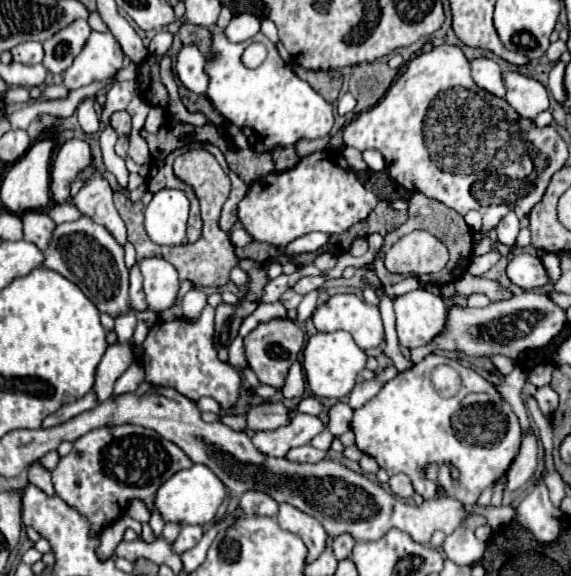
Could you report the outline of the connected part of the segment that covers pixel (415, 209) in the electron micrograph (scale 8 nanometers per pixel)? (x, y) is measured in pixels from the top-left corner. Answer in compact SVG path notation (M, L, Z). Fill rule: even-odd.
M415 193L415 195L411 197L411 207L409 207L409 219L407 219L407 223L403 223L403 225L401 225L399 229L395 229L393 233L385 235L385 247L381 249L379 255L383 255L385 251L389 251L397 239L401 239L403 235L407 235L407 233L411 233L411 231L417 231L417 229L425 229L425 231L429 231L431 235L435 235L441 243L447 245L449 255L451 255L451 259L449 259L449 263L447 263L447 267L445 267L445 273L435 275L435 284L441 286L447 285L447 283L455 283L455 281L467 271L469 257L473 255L471 229L465 225L463 217L461 217L457 211L453 211L453 209L449 209L447 205L443 205L443 203L435 201L435 199L429 199L429 197L425 197L425 195Z

